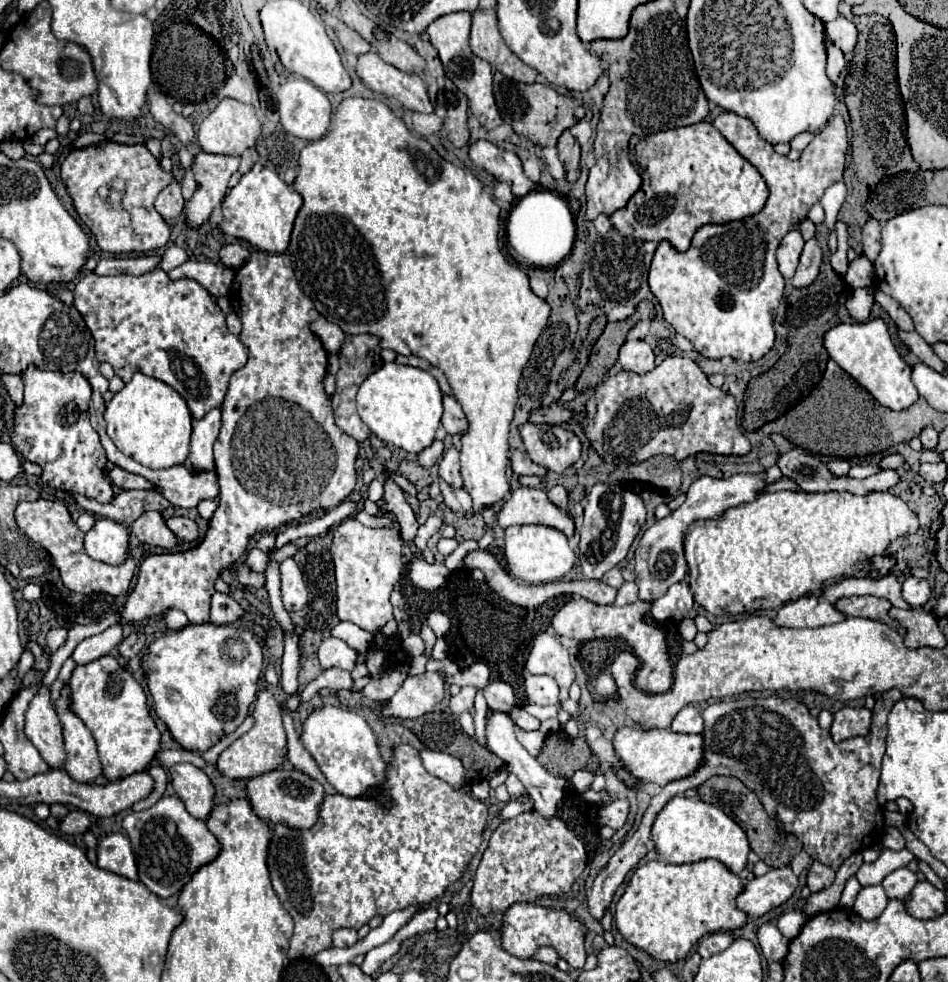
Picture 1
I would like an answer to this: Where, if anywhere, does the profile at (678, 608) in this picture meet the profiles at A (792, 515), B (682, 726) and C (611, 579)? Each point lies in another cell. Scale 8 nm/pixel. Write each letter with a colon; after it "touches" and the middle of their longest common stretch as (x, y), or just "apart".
A: touches (691, 590)
B: apart
C: apart

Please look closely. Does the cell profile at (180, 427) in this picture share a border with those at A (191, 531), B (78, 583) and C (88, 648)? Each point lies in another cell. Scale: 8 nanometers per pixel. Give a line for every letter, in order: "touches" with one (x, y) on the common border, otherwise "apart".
A: apart
B: apart
C: apart

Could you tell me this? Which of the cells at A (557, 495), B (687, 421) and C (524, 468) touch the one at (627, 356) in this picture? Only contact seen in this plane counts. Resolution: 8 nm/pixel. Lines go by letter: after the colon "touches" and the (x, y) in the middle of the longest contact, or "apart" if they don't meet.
A: apart
B: touches (641, 373)
C: apart

